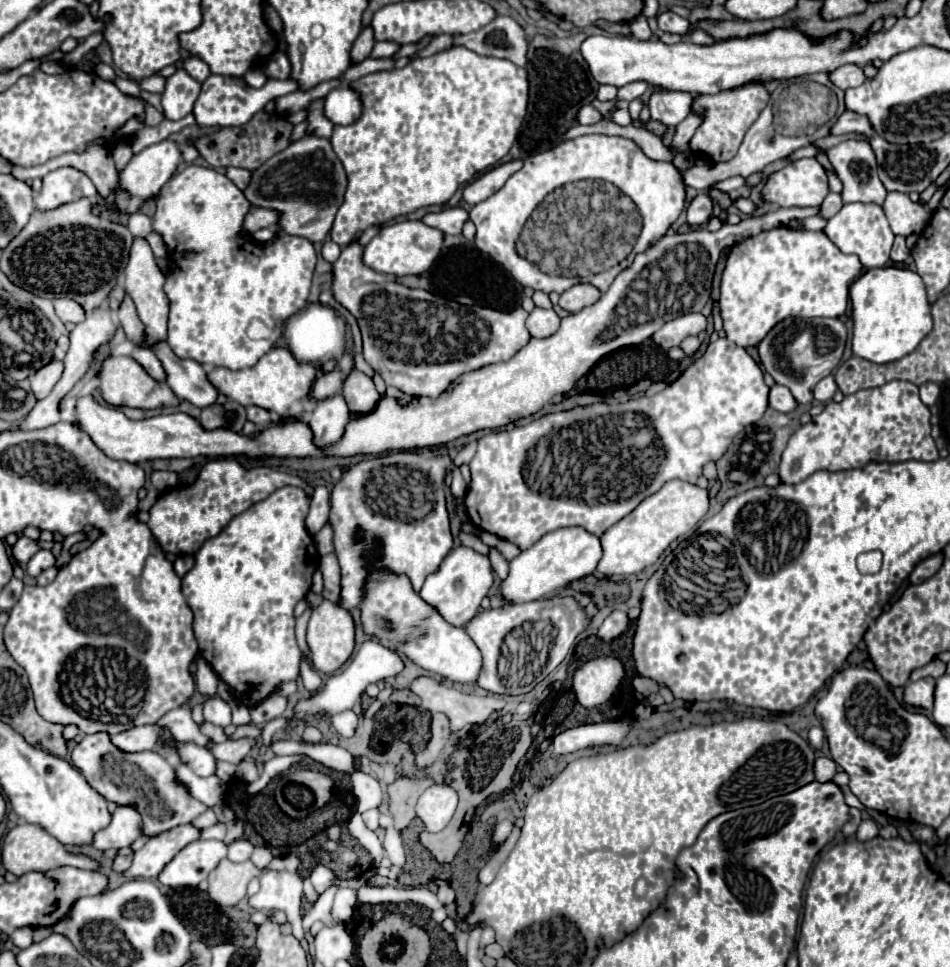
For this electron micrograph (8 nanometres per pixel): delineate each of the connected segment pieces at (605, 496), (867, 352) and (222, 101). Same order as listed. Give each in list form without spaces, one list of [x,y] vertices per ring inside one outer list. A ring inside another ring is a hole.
[[[718,338],[708,344],[706,352],[690,364],[676,382],[656,396],[642,396],[624,404],[602,402],[546,414],[526,426],[482,436],[470,462],[472,486],[470,492],[466,492],[468,516],[474,526],[514,542],[520,550],[532,548],[544,534],[564,526],[582,526],[600,536],[666,482],[678,478],[694,484],[702,474],[702,466],[708,460],[724,456],[732,438],[760,420],[766,408],[768,386],[764,384],[760,366],[742,346]],[[626,414],[634,414],[636,418],[632,428],[626,426]]]
[[[900,266],[866,270],[850,286],[852,304],[852,352],[874,364],[888,364],[910,354],[932,330],[930,302],[922,278]]]
[[[210,76],[202,84],[202,92],[194,104],[194,116],[200,126],[242,126],[246,124],[258,110],[262,110],[270,100],[278,96],[286,96],[290,92],[300,90],[300,82],[296,80],[268,80],[260,90],[254,90],[244,84],[242,78],[234,76]]]

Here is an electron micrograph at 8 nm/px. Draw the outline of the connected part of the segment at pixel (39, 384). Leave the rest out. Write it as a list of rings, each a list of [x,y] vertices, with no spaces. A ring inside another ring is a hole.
[[[54,356],[52,362],[48,362],[48,366],[42,366],[40,370],[36,370],[36,374],[30,378],[30,382],[32,382],[32,392],[36,394],[38,400],[46,398],[52,392],[54,384],[60,380],[62,372],[64,372],[64,362],[58,356]]]

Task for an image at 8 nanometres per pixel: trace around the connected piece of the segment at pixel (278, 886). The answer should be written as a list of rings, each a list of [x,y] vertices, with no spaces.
[[[268,870],[260,878],[260,892],[250,898],[254,910],[282,910],[294,930],[298,940],[304,940],[302,916],[300,916],[300,898],[302,898],[302,878],[296,872],[288,870]]]

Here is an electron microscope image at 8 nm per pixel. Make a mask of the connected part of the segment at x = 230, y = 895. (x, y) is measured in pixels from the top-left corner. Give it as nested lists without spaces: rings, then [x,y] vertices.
[[[224,858],[208,876],[208,894],[218,906],[236,906],[246,896],[248,882],[256,876],[258,868],[250,860],[234,864]]]

